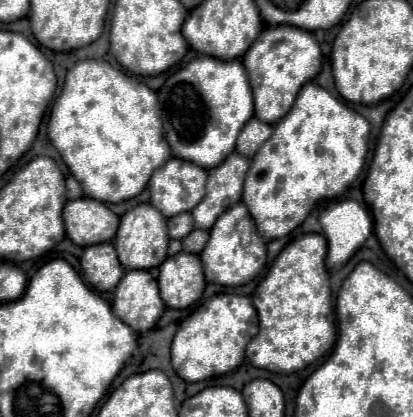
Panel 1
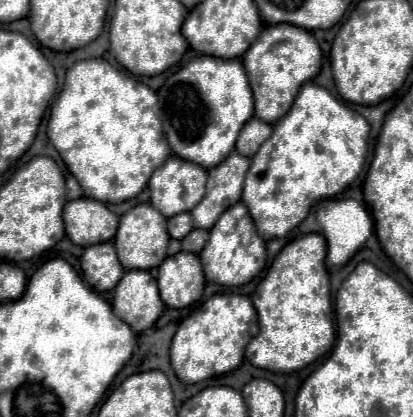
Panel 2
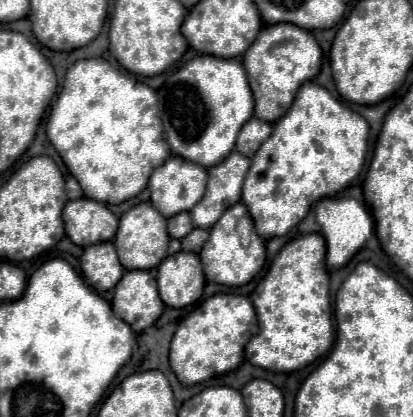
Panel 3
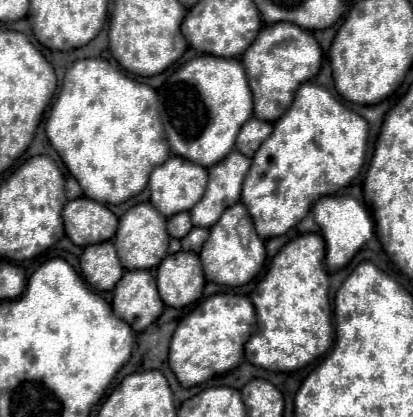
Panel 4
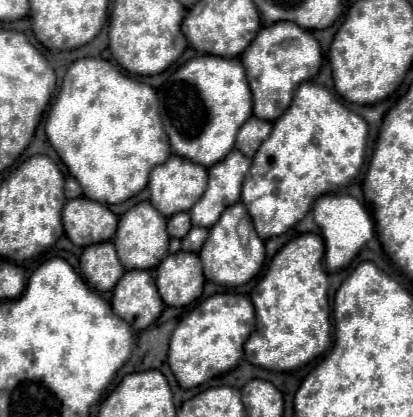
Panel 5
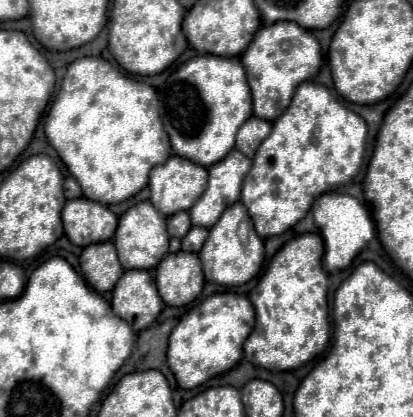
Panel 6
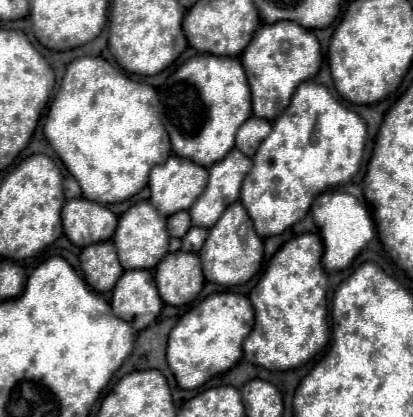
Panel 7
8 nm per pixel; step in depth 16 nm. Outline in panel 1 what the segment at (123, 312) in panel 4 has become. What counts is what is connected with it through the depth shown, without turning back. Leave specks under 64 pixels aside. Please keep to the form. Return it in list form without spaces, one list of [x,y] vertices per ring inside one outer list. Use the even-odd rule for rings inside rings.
[[[126,272],[116,286],[112,310],[134,332],[154,328],[164,312],[164,302],[160,300],[158,284],[150,272]]]

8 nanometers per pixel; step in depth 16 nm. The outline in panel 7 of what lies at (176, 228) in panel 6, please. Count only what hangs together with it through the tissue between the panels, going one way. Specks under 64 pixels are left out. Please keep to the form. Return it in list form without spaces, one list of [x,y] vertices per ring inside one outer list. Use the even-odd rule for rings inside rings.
[[[176,212],[168,218],[168,232],[170,236],[176,236],[176,238],[182,238],[188,230],[190,230],[190,214],[188,212]]]

